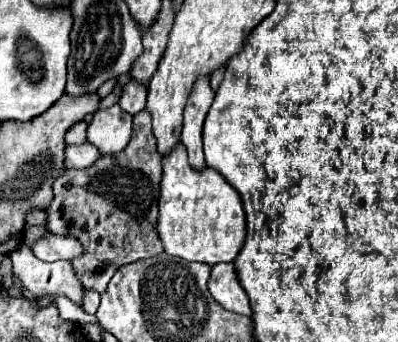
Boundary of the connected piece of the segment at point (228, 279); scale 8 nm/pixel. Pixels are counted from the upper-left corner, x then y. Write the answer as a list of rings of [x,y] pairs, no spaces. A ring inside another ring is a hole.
[[[233,263],[213,265],[209,277],[209,293],[213,295],[213,299],[217,299],[217,303],[223,309],[251,317],[253,309],[249,305],[249,297],[245,289],[237,279],[237,273],[233,271]]]

